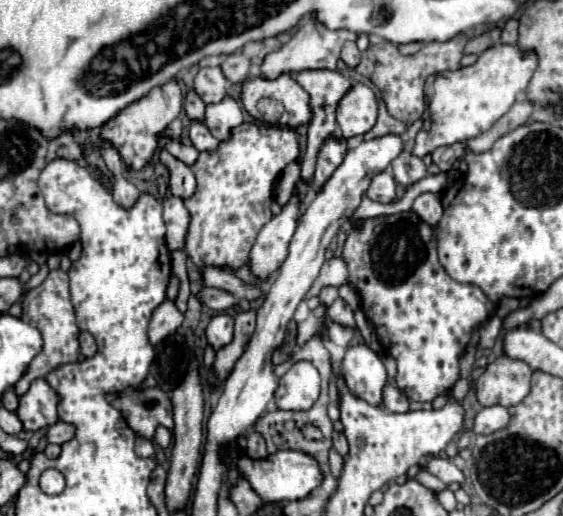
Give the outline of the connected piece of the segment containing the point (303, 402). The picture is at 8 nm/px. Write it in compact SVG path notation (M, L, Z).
M296 362L282 378L276 390L276 408L308 410L320 394L320 374L310 362Z

